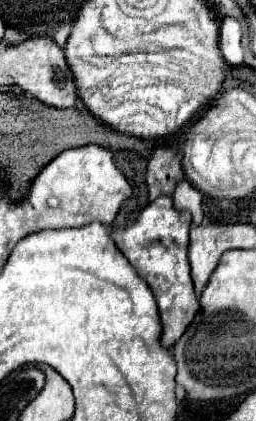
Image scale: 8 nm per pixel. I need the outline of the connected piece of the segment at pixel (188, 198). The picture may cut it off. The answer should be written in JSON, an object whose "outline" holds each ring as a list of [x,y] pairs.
{"outline":[[[187,180],[177,182],[175,192],[173,192],[173,204],[177,210],[189,210],[193,216],[193,224],[202,224],[204,211],[202,208],[203,194],[197,192]]]}

